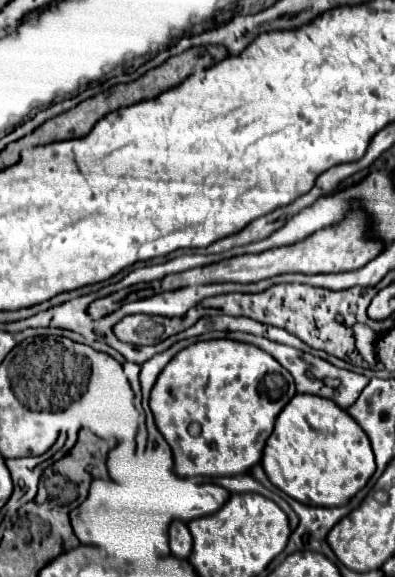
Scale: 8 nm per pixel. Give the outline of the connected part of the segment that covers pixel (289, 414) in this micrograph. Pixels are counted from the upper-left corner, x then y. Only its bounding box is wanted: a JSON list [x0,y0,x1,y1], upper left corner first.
[261,394,375,506]

